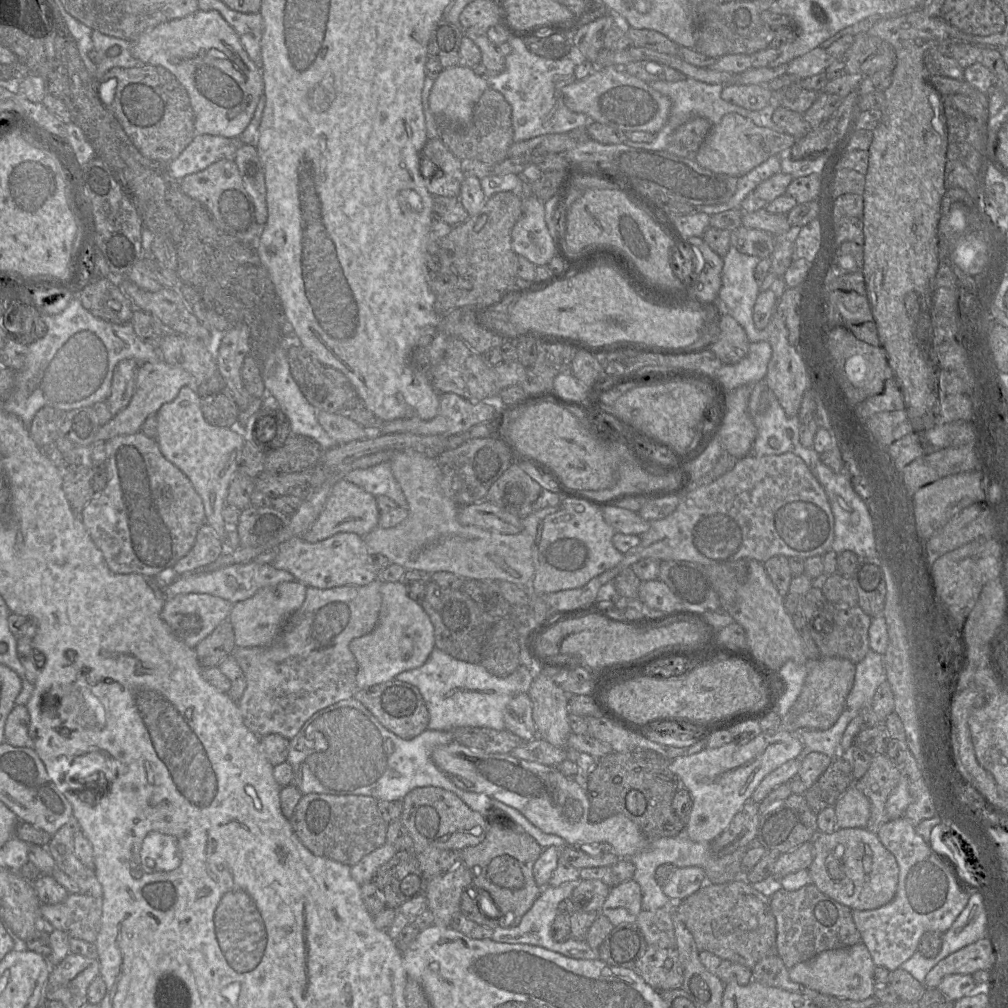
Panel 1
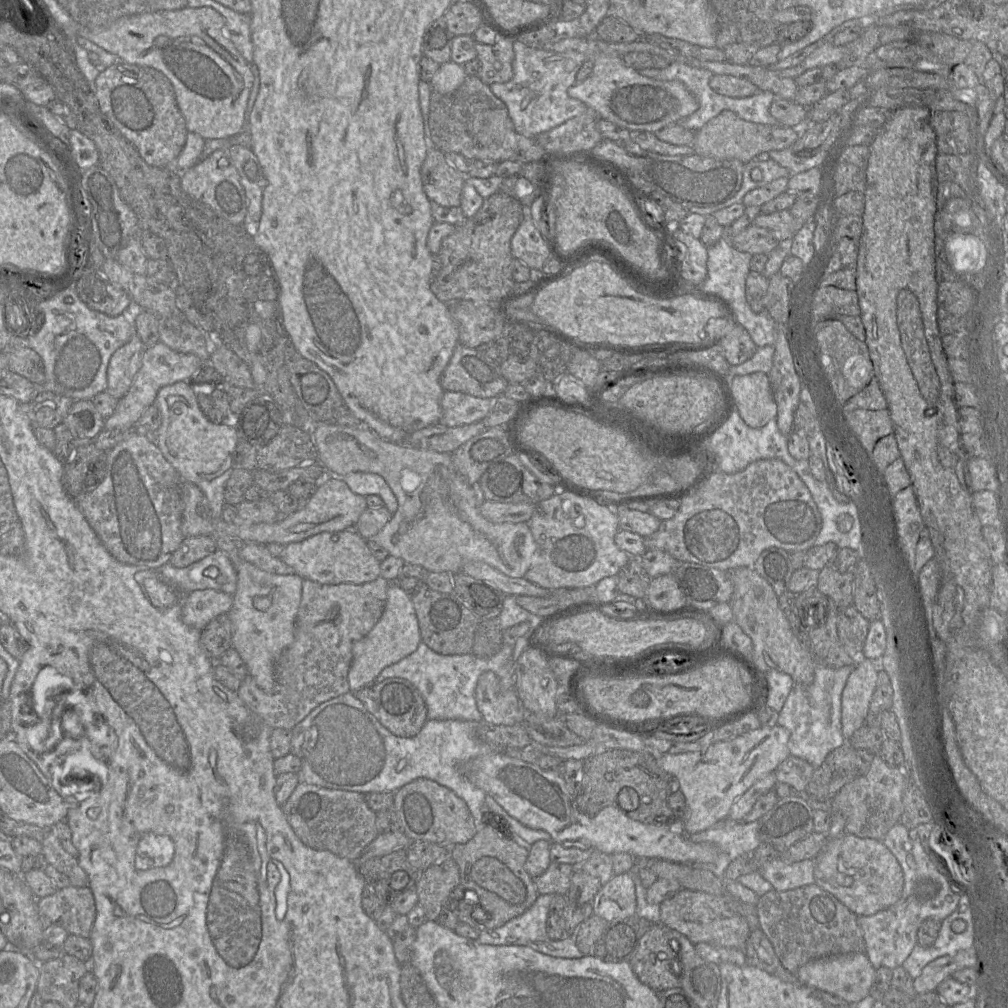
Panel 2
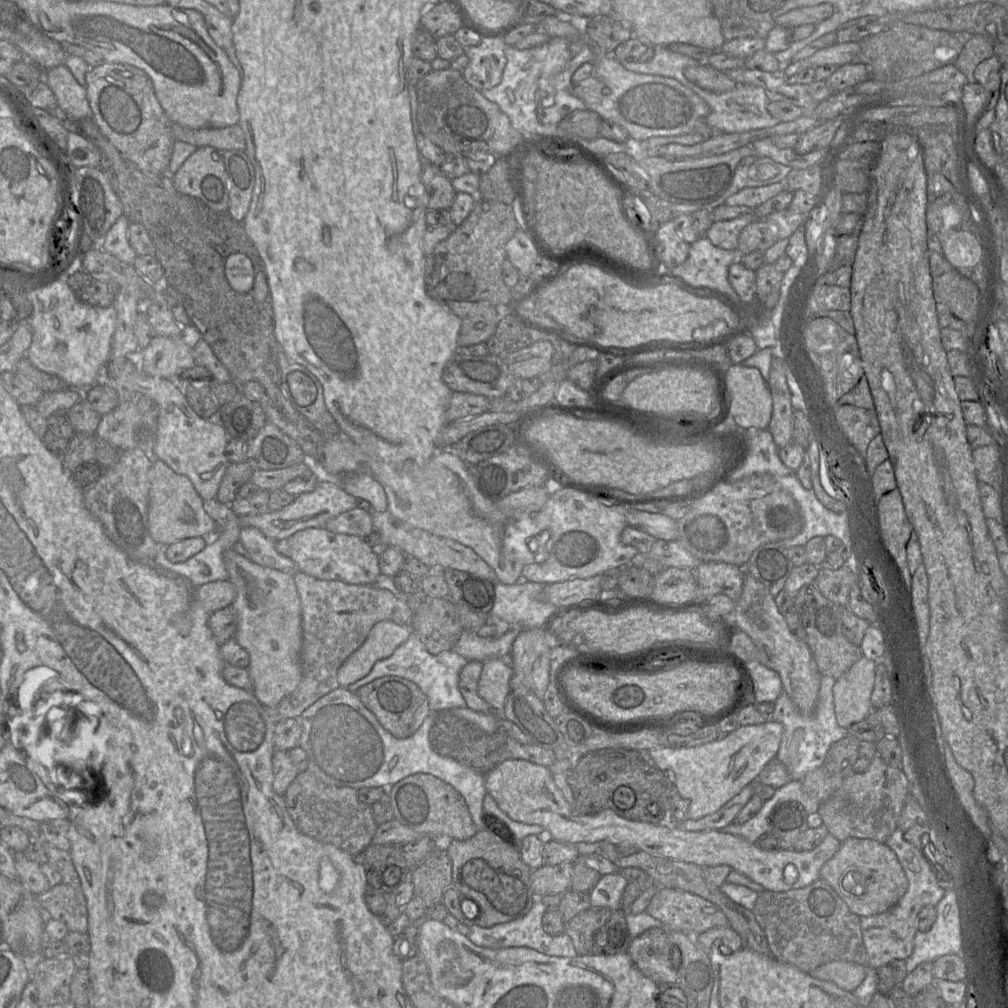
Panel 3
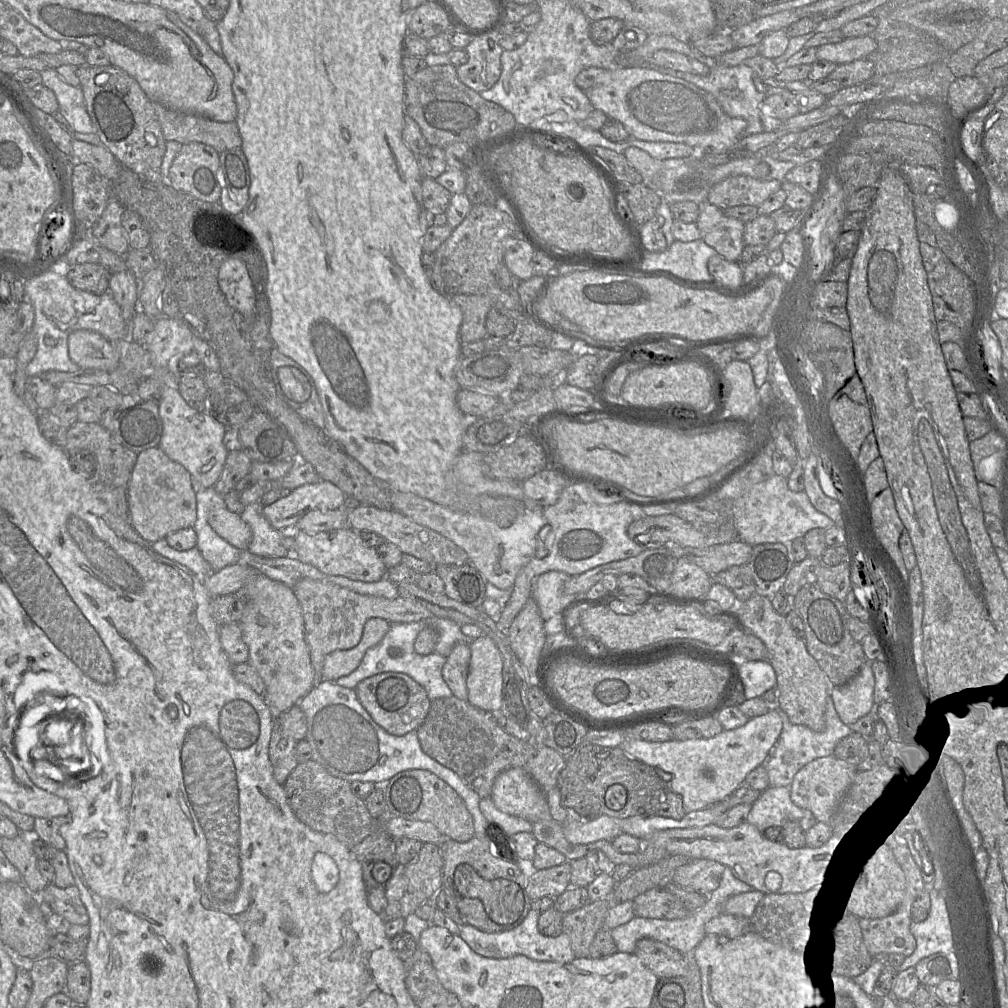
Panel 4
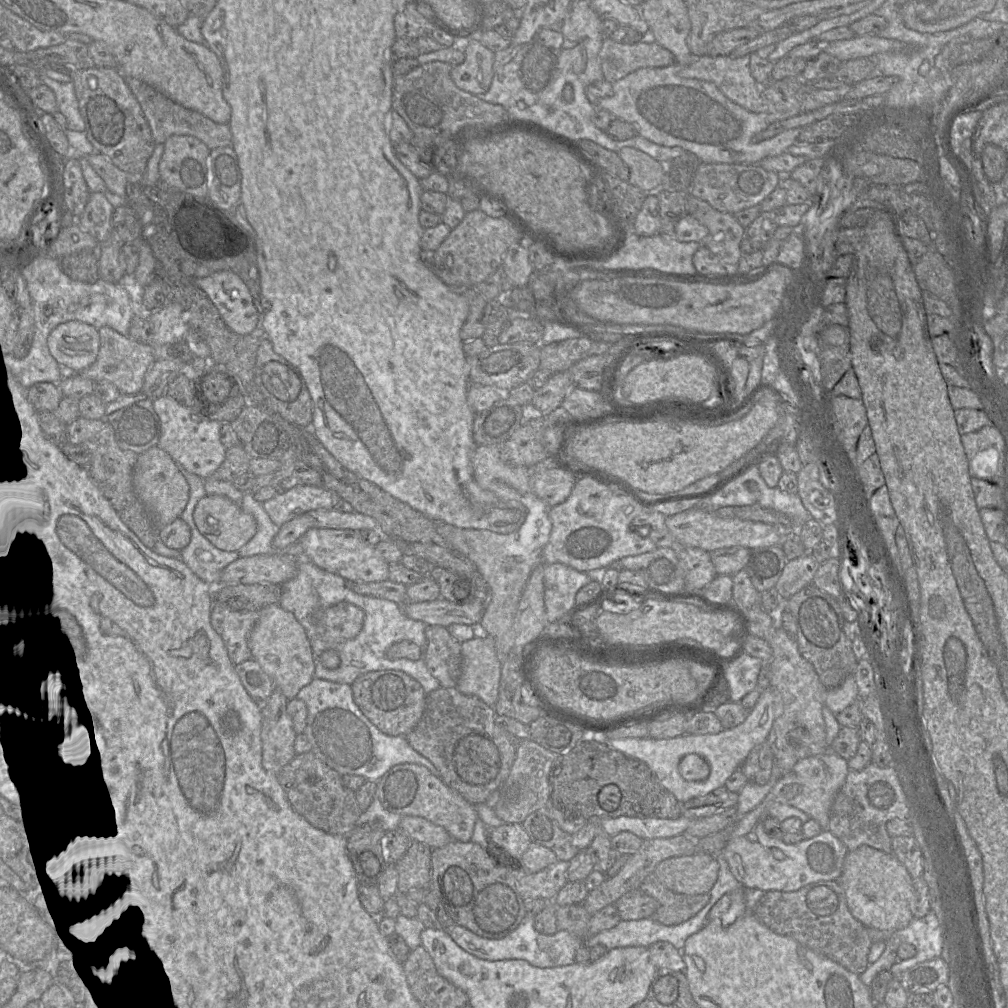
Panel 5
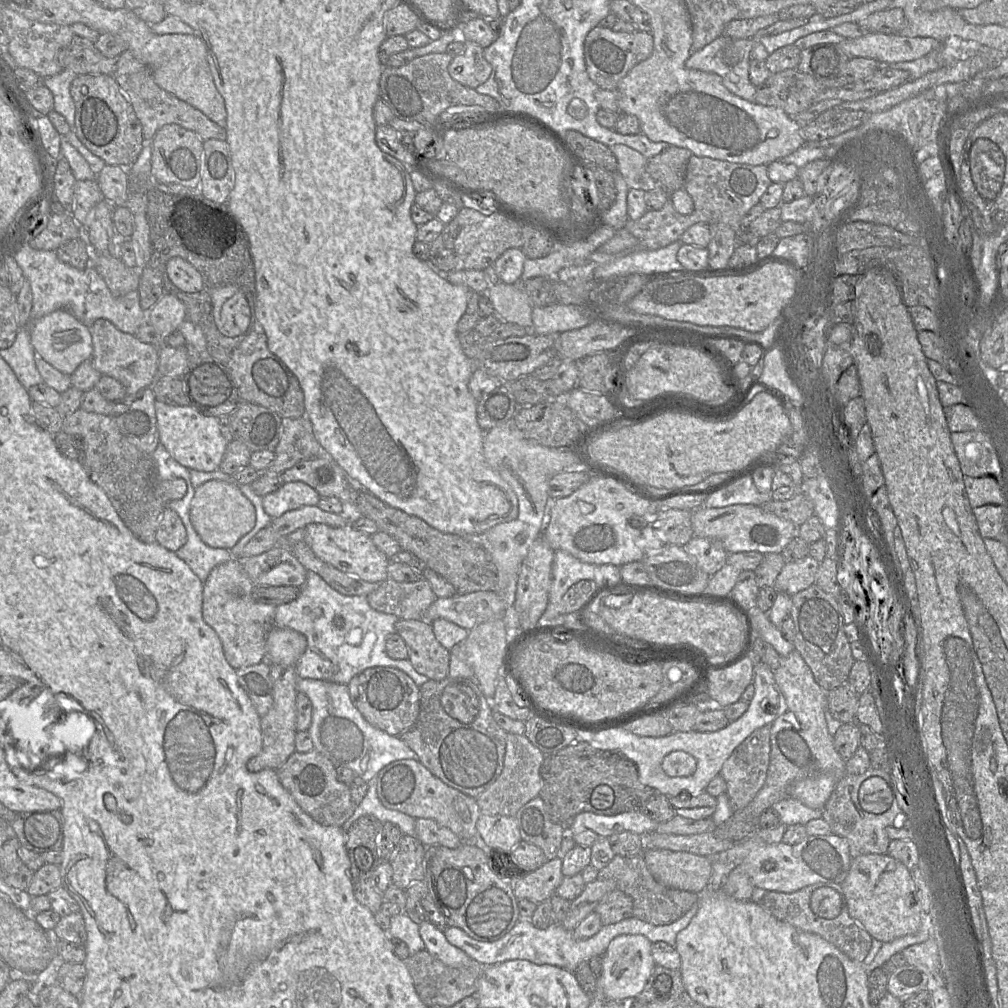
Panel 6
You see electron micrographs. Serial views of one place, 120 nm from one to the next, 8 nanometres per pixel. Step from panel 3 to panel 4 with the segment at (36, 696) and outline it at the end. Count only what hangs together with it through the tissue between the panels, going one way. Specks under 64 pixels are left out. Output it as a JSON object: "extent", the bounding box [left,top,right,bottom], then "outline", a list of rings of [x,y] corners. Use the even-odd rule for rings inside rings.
{"extent":[6,671,62,719],"outline":[[[26,671],[16,684],[12,693],[6,694],[6,719],[7,713],[13,714],[19,710],[27,701],[30,701],[38,692],[62,691],[62,676],[52,675],[46,671]]]}

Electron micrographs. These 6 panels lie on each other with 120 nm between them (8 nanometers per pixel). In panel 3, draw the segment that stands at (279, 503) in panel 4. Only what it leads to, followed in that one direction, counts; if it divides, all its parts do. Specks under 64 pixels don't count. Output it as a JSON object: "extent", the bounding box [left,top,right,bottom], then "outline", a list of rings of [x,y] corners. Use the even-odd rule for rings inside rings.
{"extent":[238,480,358,541],"outline":[[[319,480],[312,492],[298,495],[292,503],[284,508],[265,514],[239,516],[238,523],[240,528],[254,527],[259,529],[266,537],[279,541],[288,539],[296,532],[306,528],[324,528],[330,519],[357,506],[358,499],[348,494],[341,484]]]}

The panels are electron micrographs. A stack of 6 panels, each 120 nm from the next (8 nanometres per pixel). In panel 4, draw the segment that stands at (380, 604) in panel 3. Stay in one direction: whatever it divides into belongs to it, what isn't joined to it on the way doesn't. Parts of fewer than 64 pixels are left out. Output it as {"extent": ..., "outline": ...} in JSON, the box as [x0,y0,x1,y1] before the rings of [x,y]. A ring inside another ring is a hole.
{"extent":[293,578,435,686],"outline":[[[310,578],[299,580],[293,589],[303,612],[305,639],[315,669],[315,686],[323,680],[325,657],[333,651],[349,650],[357,646],[369,619],[381,618],[389,623],[410,623],[435,617],[427,608],[410,599],[362,595],[332,583]]]}

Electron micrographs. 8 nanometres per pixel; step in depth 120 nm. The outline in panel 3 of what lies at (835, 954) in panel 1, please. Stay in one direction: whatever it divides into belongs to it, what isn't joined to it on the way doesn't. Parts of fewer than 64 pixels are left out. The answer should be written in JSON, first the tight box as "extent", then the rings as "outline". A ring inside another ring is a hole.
{"extent":[809,961,867,992],"outline":[[[832,961],[821,965],[809,975],[818,980],[832,982],[840,989],[853,992],[863,981],[867,967],[845,961]]]}

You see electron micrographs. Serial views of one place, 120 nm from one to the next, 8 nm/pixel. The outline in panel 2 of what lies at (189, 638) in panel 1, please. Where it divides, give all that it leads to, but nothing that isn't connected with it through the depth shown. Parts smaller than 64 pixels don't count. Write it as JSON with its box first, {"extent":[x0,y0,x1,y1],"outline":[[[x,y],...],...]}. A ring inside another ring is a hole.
{"extent":[182,589,233,630],"outline":[[[213,589],[195,590],[185,594],[182,604],[182,621],[195,629],[203,630],[207,624],[221,614],[227,614],[233,605],[233,596]]]}

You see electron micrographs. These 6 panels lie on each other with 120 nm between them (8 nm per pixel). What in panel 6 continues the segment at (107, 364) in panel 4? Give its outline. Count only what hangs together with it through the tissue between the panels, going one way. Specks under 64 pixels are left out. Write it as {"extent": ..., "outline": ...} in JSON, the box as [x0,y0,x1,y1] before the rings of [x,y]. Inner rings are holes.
{"extent":[30,310,93,376],"outline":[[[65,310],[53,311],[33,323],[30,328],[30,342],[38,357],[69,376],[82,362],[92,357],[93,345],[90,328]]]}

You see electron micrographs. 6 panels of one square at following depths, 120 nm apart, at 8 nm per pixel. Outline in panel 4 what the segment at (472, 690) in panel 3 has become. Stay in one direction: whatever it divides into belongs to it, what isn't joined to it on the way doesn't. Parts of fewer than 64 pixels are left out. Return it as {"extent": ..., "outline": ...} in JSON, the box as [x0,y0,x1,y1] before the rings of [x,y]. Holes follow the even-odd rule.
{"extent":[442,643,471,701],"outline":[[[458,643],[451,650],[442,669],[442,676],[452,694],[468,701],[467,675],[471,658],[469,643]]]}

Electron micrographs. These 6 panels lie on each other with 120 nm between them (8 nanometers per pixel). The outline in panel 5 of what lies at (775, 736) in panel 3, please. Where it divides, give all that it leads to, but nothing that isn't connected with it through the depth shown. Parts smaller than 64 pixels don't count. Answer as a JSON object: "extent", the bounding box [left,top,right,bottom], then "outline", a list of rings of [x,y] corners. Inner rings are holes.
{"extent":[605,686,783,803],"outline":[[[770,686],[761,691],[755,706],[749,711],[749,715],[744,722],[733,728],[723,729],[717,734],[683,734],[669,739],[646,737],[605,741],[613,749],[632,756],[641,764],[648,765],[663,790],[672,793],[680,803],[683,803],[723,787],[730,775],[741,767],[750,751],[755,746],[768,740],[775,719],[781,716],[782,713],[783,702],[781,696]],[[688,754],[697,754],[708,763],[710,774],[705,780],[687,781],[680,775],[678,765],[681,759]]]}

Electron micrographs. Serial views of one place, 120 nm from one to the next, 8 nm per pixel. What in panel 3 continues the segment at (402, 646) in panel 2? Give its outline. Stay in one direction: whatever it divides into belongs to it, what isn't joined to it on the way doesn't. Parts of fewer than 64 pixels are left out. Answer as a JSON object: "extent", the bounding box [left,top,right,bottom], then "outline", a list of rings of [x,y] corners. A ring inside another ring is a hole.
{"extent":[339,620,412,687],"outline":[[[388,620],[376,623],[364,643],[339,668],[339,685],[347,687],[365,677],[378,660],[391,656],[412,631],[412,625],[398,625]]]}

